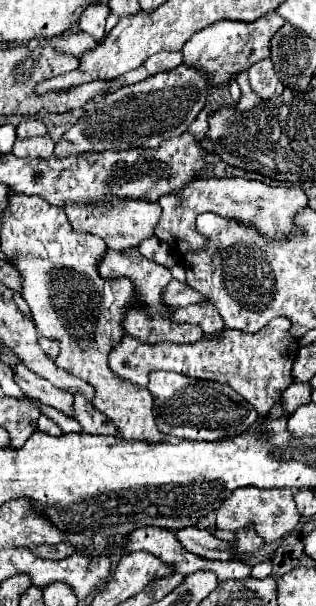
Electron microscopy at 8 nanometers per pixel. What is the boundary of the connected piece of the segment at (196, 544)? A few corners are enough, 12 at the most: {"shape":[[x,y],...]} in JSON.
{"shape":[[196,526],[176,530],[178,542],[208,560],[230,560],[230,546]]}

